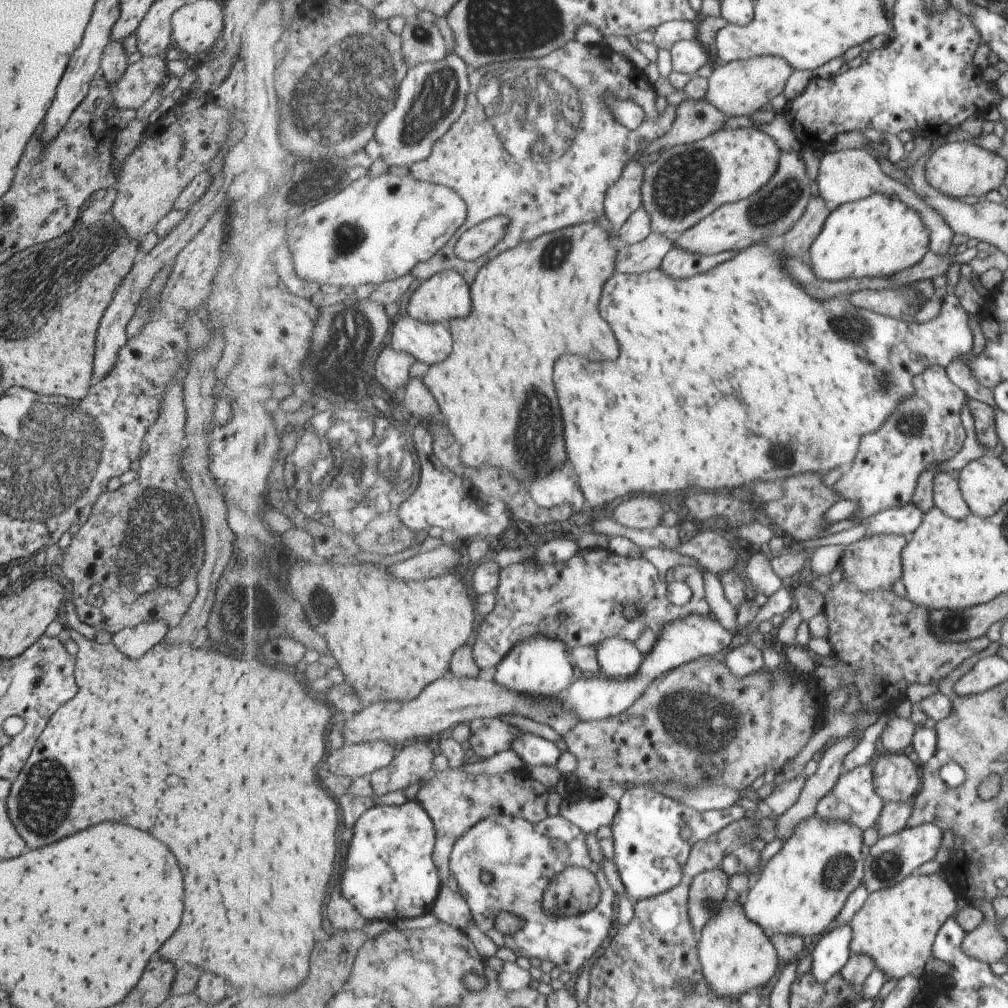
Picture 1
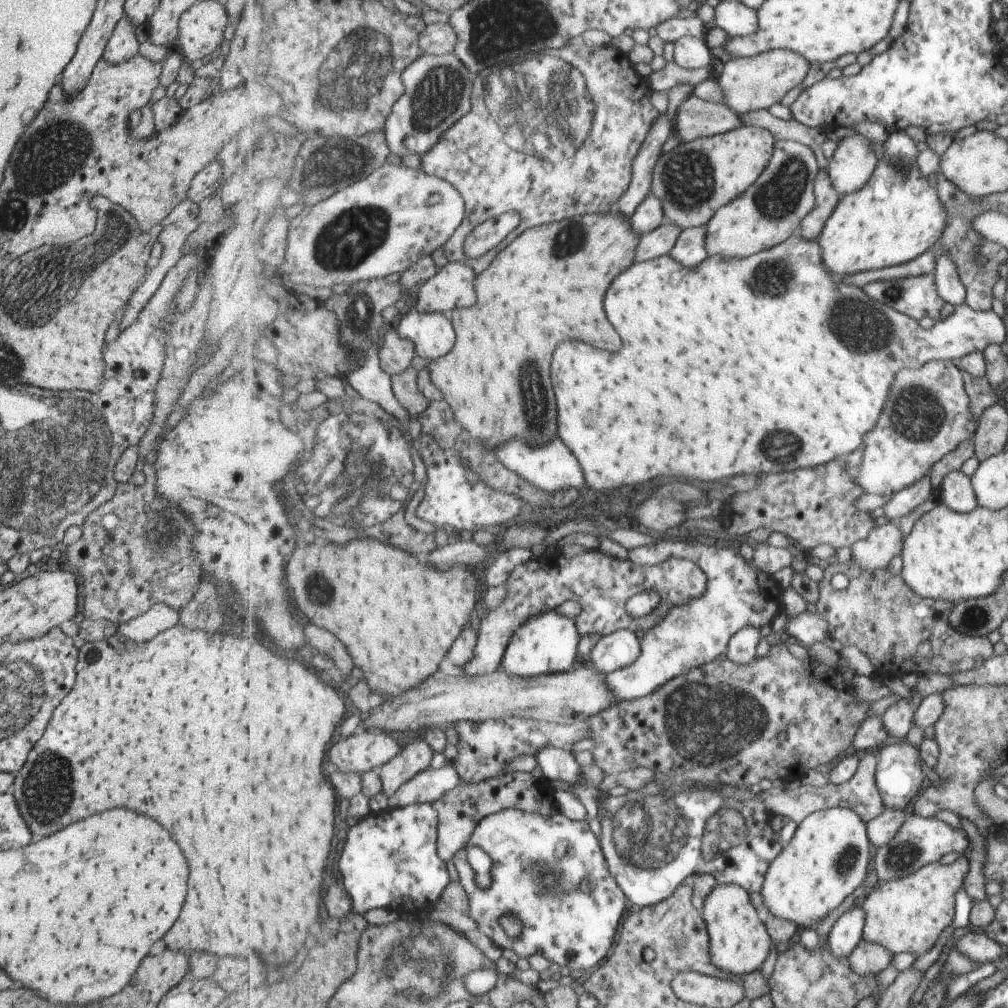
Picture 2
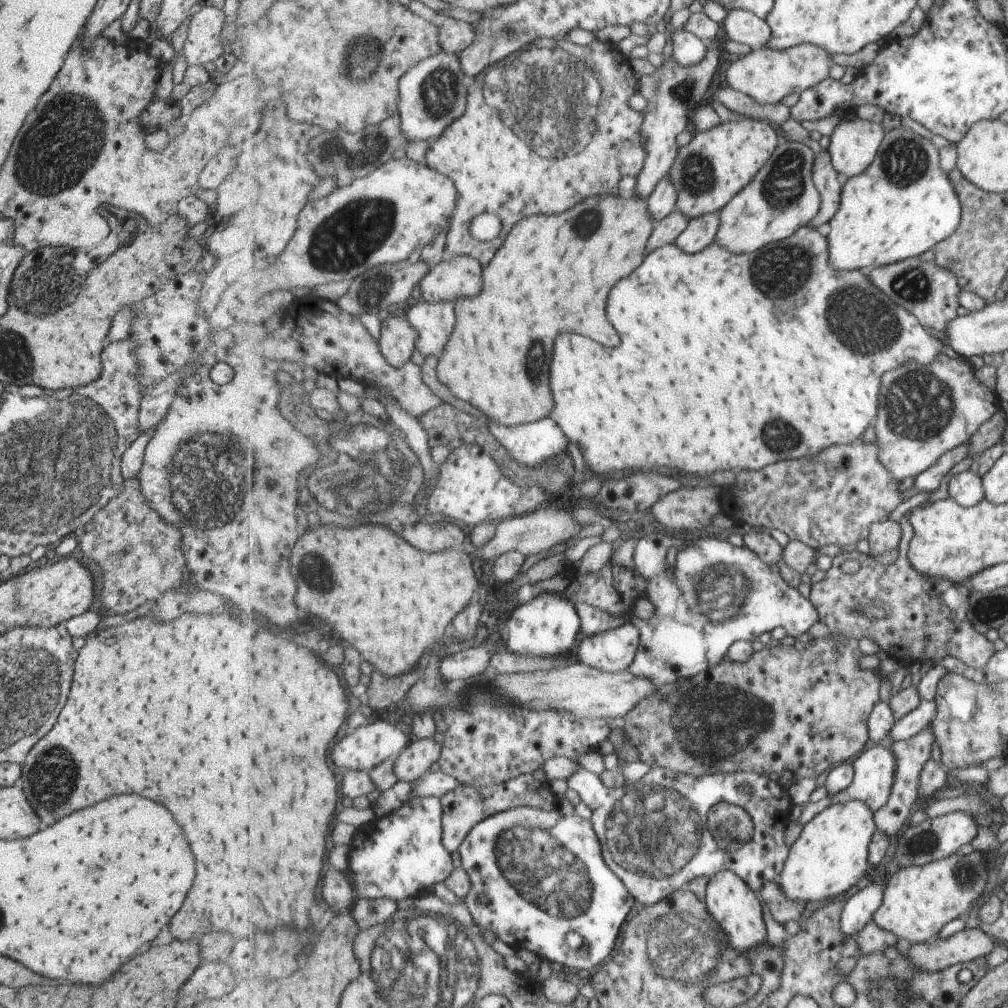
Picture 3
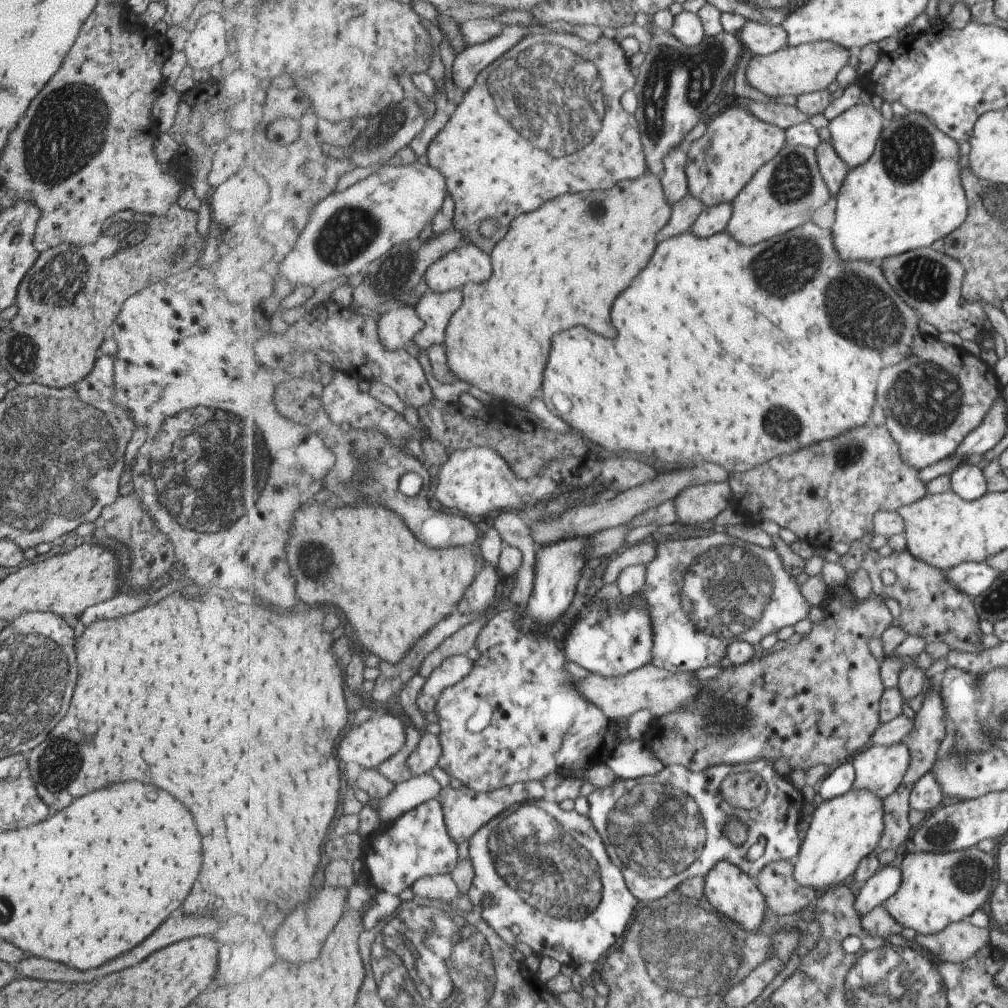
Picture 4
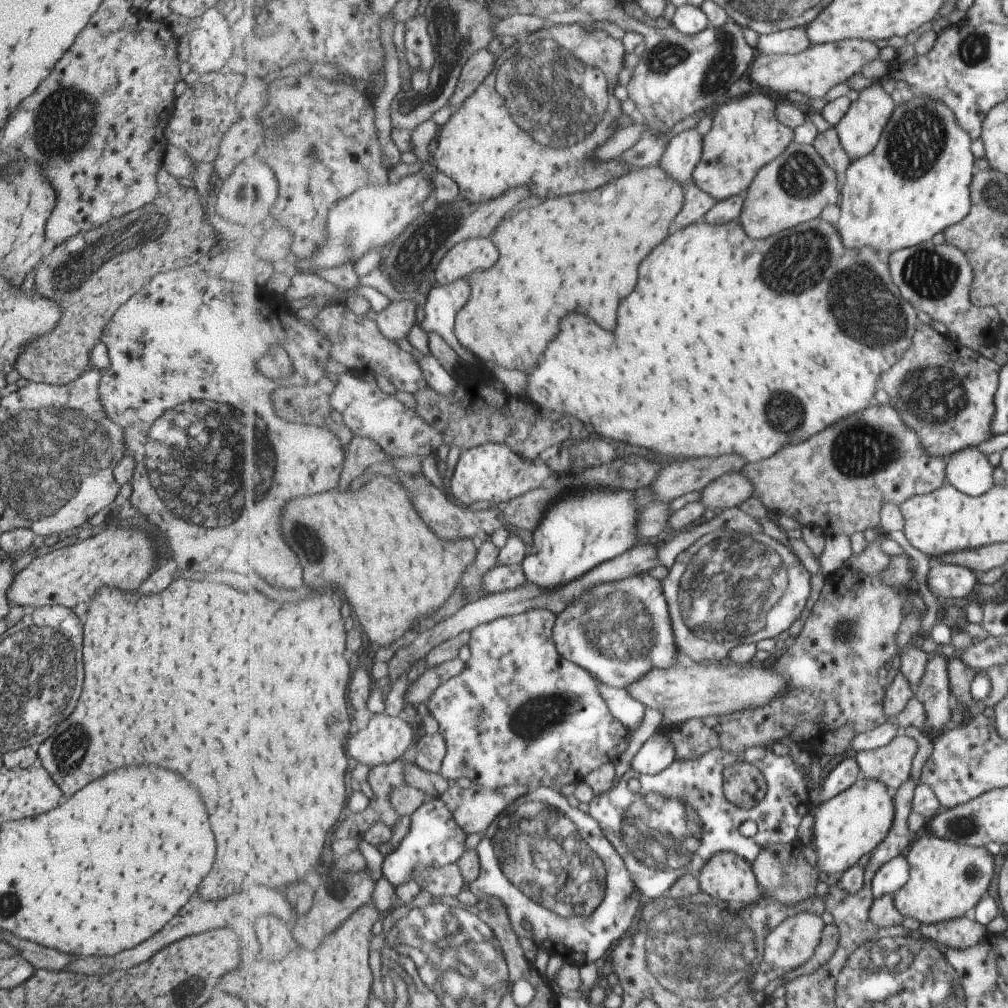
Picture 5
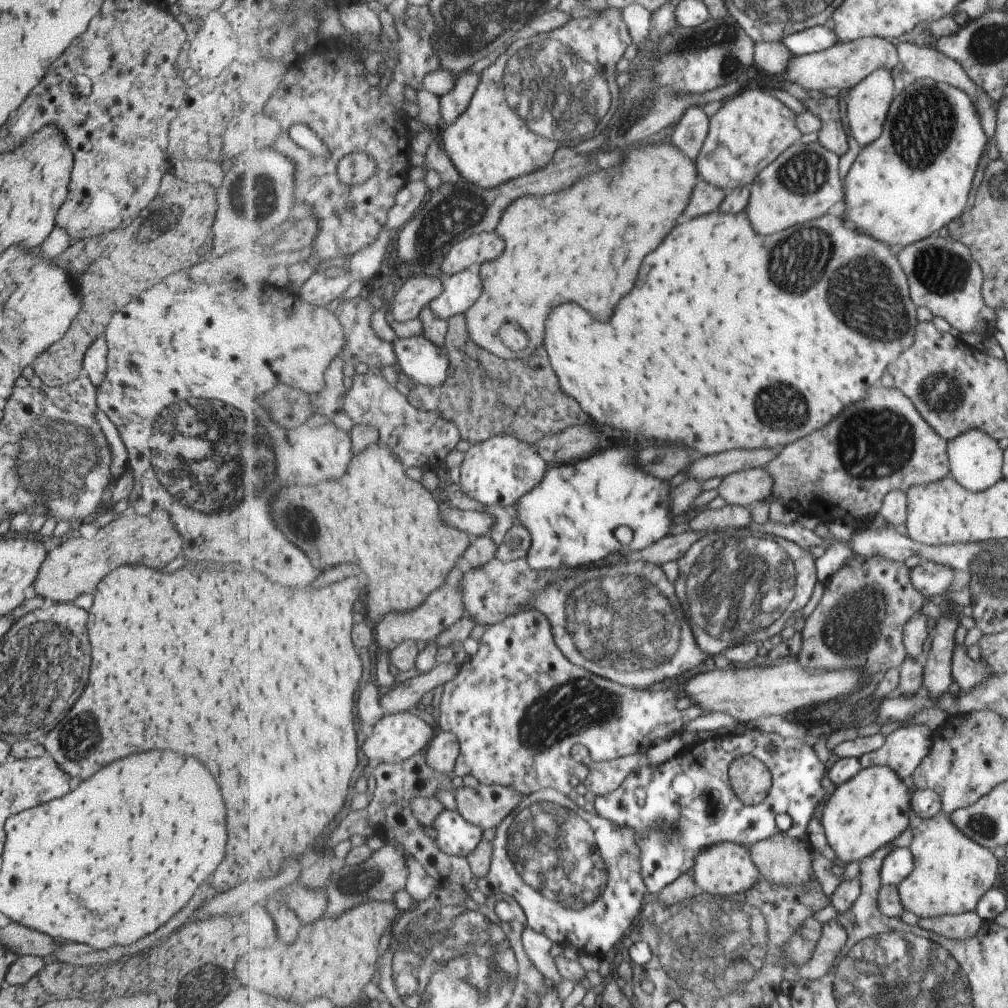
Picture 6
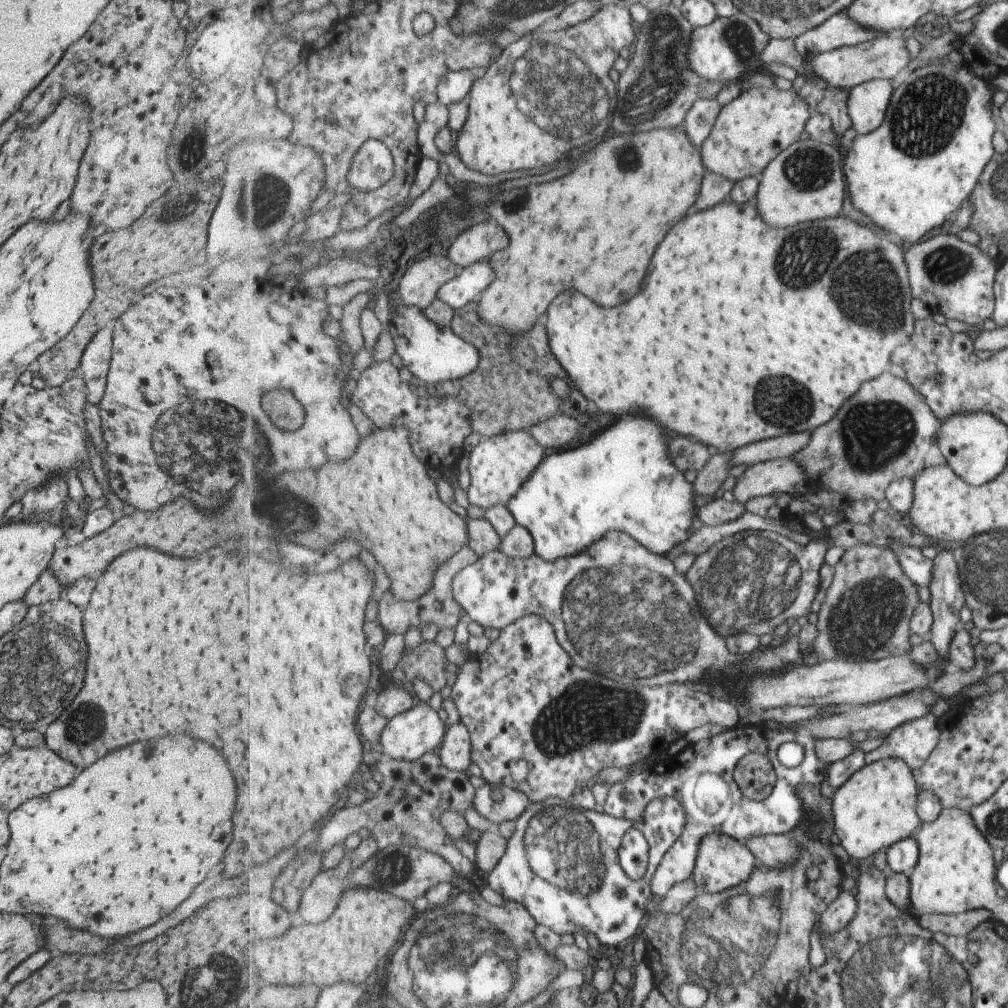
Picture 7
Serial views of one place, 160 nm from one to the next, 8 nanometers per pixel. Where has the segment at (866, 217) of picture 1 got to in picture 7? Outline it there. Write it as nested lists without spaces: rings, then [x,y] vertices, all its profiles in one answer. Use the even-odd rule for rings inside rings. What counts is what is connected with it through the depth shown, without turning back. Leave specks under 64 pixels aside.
[[[927,63],[927,65],[918,67],[911,72],[906,72],[903,82],[894,90],[885,122],[866,135],[857,134],[853,141],[846,145],[844,149],[844,171],[847,176],[848,191],[850,198],[855,206],[855,210],[865,212],[867,217],[871,218],[871,222],[885,230],[893,230],[897,232],[907,246],[917,242],[919,238],[923,238],[929,230],[937,228],[943,224],[945,216],[951,214],[953,210],[959,208],[959,204],[967,198],[967,194],[973,190],[983,166],[989,162],[989,158],[993,156],[993,146],[991,146],[991,136],[993,136],[993,122],[991,122],[991,90],[987,88],[987,84],[978,76],[973,76],[967,66],[964,64],[960,68],[955,68],[945,63]]]

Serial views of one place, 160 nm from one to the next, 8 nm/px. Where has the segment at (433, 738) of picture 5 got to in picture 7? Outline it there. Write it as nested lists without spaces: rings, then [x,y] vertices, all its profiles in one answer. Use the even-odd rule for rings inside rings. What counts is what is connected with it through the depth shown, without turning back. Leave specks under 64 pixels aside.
[[[461,722],[449,726],[444,743],[437,750],[442,763],[454,771],[468,772],[472,761],[472,736],[470,728]]]

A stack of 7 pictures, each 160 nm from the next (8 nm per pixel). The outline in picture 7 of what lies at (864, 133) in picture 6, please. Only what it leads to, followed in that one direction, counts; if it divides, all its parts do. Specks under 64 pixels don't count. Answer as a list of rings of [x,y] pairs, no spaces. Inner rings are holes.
[[[875,79],[851,90],[848,109],[857,134],[869,134],[885,122],[893,93],[889,79]]]

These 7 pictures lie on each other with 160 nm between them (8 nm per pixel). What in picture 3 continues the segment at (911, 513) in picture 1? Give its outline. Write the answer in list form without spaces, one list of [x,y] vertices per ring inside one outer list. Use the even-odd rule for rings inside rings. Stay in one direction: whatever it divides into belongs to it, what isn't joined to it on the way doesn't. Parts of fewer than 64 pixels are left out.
[[[967,441],[939,456],[929,468],[915,476],[912,487],[917,494],[934,492],[935,488],[939,486],[940,478],[943,478],[945,473],[951,470],[959,460],[963,460],[967,456],[965,448],[967,448]]]

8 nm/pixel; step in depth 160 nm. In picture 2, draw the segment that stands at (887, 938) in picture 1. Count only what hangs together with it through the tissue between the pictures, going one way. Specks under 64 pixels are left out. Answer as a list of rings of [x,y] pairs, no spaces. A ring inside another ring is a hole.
[[[963,856],[951,864],[926,864],[905,878],[878,883],[874,891],[863,901],[866,912],[864,939],[885,945],[893,954],[927,952],[943,928],[954,919],[953,896],[957,896],[961,882],[968,871],[968,860]]]

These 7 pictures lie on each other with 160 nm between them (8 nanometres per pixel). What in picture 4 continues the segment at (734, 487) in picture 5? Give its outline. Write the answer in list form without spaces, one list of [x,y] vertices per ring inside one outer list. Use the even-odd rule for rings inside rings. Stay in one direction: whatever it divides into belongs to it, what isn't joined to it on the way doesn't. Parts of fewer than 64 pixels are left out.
[[[728,481],[703,483],[686,488],[674,501],[677,523],[703,524],[715,520],[725,508],[729,508],[733,490]]]

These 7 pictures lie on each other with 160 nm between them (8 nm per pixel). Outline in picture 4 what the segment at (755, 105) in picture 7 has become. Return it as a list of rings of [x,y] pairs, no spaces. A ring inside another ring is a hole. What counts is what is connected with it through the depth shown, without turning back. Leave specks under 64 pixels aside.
[[[740,102],[720,113],[708,125],[705,134],[694,141],[688,152],[689,190],[707,206],[734,202],[752,182],[756,172],[773,160],[788,144],[785,129],[764,121]]]

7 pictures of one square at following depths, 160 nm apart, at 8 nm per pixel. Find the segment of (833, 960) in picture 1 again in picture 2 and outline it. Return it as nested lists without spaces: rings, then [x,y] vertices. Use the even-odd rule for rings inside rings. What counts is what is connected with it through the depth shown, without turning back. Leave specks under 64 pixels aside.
[[[857,901],[834,922],[828,934],[828,943],[835,956],[849,957],[864,938],[866,912],[862,906],[863,904]]]

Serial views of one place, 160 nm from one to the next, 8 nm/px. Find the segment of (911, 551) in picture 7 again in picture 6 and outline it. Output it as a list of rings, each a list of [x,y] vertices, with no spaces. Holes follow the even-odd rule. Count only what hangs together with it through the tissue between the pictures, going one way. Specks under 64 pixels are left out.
[[[923,561],[910,569],[909,576],[925,599],[935,594],[943,597],[951,584],[952,570],[933,561]]]

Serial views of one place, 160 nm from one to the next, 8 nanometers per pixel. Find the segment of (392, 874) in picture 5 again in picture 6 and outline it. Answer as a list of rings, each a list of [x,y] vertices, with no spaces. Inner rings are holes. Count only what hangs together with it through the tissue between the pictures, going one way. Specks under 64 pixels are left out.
[[[458,810],[443,811],[434,828],[440,847],[455,857],[468,857],[483,840],[483,829],[461,816]]]

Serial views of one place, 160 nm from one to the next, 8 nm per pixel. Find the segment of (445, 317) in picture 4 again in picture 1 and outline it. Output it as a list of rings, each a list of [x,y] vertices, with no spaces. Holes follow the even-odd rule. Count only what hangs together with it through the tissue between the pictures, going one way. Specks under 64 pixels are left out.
[[[409,314],[400,317],[394,323],[390,336],[390,346],[399,352],[412,354],[416,360],[424,362],[429,366],[447,360],[449,354],[453,352],[453,336],[451,336],[447,324],[426,323],[425,321],[413,318]]]

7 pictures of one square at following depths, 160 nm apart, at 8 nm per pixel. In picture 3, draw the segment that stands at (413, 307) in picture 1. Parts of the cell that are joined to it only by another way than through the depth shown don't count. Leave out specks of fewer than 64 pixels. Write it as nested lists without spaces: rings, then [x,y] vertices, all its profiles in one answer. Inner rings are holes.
[[[474,256],[445,257],[424,276],[420,286],[428,303],[477,296],[484,290],[484,267]]]

